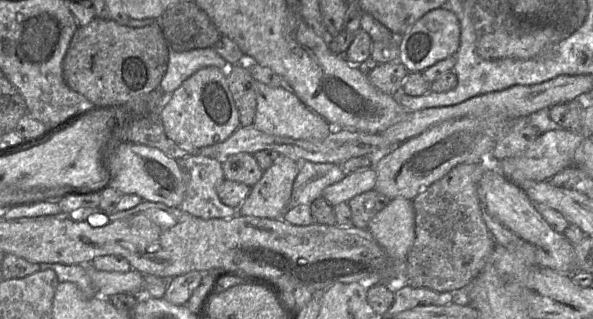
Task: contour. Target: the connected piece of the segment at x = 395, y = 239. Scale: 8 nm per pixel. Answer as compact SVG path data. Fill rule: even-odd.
M406 198L391 199L369 222L367 230L395 261L402 262L415 240L415 212Z

